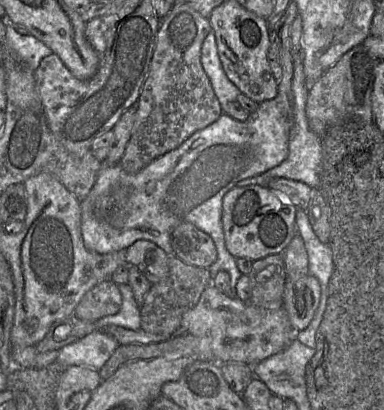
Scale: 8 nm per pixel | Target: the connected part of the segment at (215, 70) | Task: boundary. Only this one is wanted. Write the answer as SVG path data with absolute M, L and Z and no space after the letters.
M213 30L209 32L202 44L201 63L221 105L235 102L241 91L229 80L222 67Z

